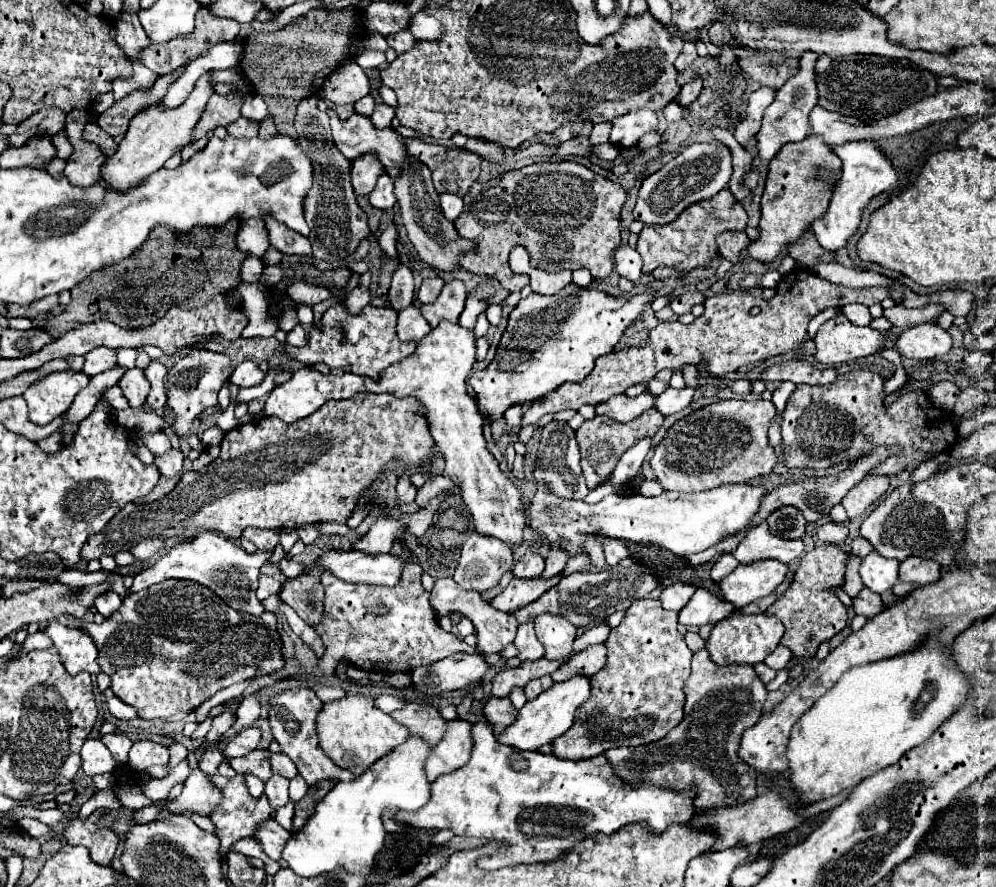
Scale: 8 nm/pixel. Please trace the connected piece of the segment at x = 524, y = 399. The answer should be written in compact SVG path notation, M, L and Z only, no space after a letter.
M575 284L565 286L553 296L529 294L523 298L509 316L493 362L469 378L485 424L501 420L507 408L543 398L565 382L583 382L593 370L595 358L609 354L617 346L621 334L639 318L651 300L653 290L627 300Z

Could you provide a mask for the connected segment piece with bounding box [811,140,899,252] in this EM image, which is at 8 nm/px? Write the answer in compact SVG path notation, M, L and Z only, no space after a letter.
M869 140L847 142L845 146L835 146L833 150L843 160L841 178L835 184L835 190L833 190L833 196L831 196L831 202L829 202L825 216L819 218L819 224L811 224L811 232L815 234L817 242L825 250L837 252L837 250L845 248L849 238L859 230L861 214L867 208L867 204L871 202L871 198L885 192L885 190L891 190L893 186L897 186L899 172L883 156L883 152L875 148L875 142L869 142Z

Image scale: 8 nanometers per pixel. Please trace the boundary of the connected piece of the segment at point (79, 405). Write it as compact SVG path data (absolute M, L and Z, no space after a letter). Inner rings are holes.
M117 366L117 368L113 368L113 370L107 370L107 372L103 372L103 374L93 376L91 382L89 382L89 386L83 388L83 390L75 396L71 408L65 412L63 424L59 426L59 432L61 432L61 438L63 438L63 446L67 446L67 444L73 440L73 434L77 432L79 422L85 420L85 418L93 412L93 408L95 408L95 404L99 402L99 398L103 396L103 392L105 392L107 388L115 386L115 384L119 382L119 378L125 374L125 370L127 370L127 368Z

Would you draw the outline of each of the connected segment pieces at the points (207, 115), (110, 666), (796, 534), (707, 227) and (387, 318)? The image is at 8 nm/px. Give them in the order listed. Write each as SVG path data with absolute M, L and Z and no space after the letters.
M213 94L205 106L205 112L201 116L201 120L197 122L197 128L193 128L193 138L191 142L197 142L201 138L205 138L207 132L215 130L217 126L227 126L231 122L235 122L241 114L241 104L243 102L235 102L235 100L229 100L225 96L219 96L219 94Z
M165 580L141 592L127 594L121 608L111 618L105 618L103 624L85 624L83 630L97 644L99 666L111 678L113 694L133 706L139 718L157 720L175 716L177 712L195 710L227 686L281 672L285 658L281 654L281 636L275 632L275 620L277 618L271 612L263 612L259 618L253 614L241 614L221 602L213 590L197 582Z
M783 506L779 510L775 510L769 518L767 518L767 526L769 532L781 538L803 538L805 534L805 518L803 514L793 508L793 506Z
M725 188L715 198L697 202L683 210L677 220L663 226L647 226L639 234L637 252L643 258L643 274L651 274L659 266L669 266L681 272L691 272L709 262L719 254L715 238L717 234L733 230L733 194Z
M339 302L339 304L333 304L329 310L325 310L321 320L309 330L309 340L305 346L293 348L289 344L281 344L279 350L287 354L289 360L297 360L301 364L313 366L317 362L323 362L329 368L341 368L345 362L349 372L377 378L381 370L385 370L393 362L399 362L411 356L417 348L417 342L399 340L395 326L397 326L397 312L391 308L375 308L369 304L361 310L361 314L353 316L345 308L345 302Z

